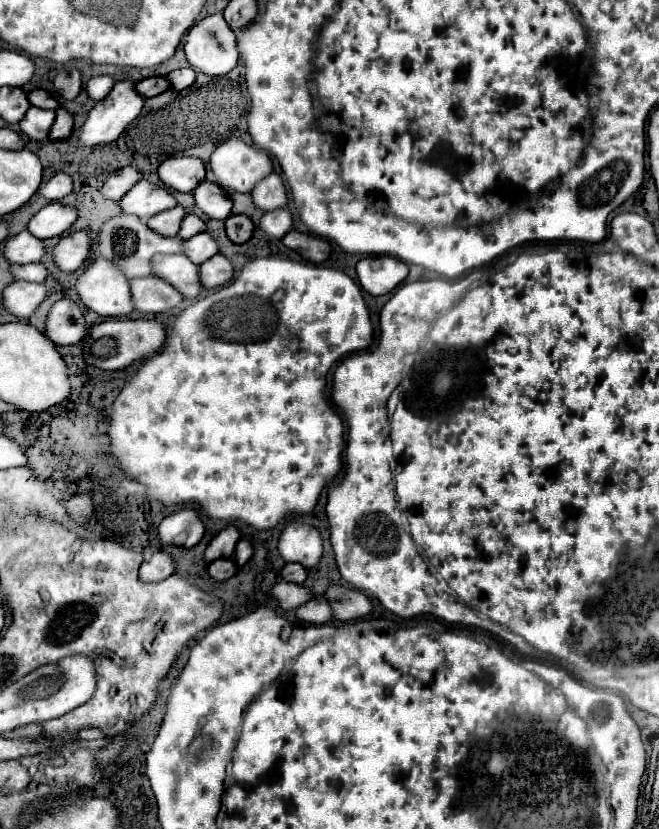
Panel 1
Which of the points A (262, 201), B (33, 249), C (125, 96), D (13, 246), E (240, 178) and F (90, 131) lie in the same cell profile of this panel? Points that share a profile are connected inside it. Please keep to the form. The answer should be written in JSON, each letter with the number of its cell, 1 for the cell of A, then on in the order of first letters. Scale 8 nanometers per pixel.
{"A":1,"B":2,"C":3,"D":2,"E":4,"F":3}

